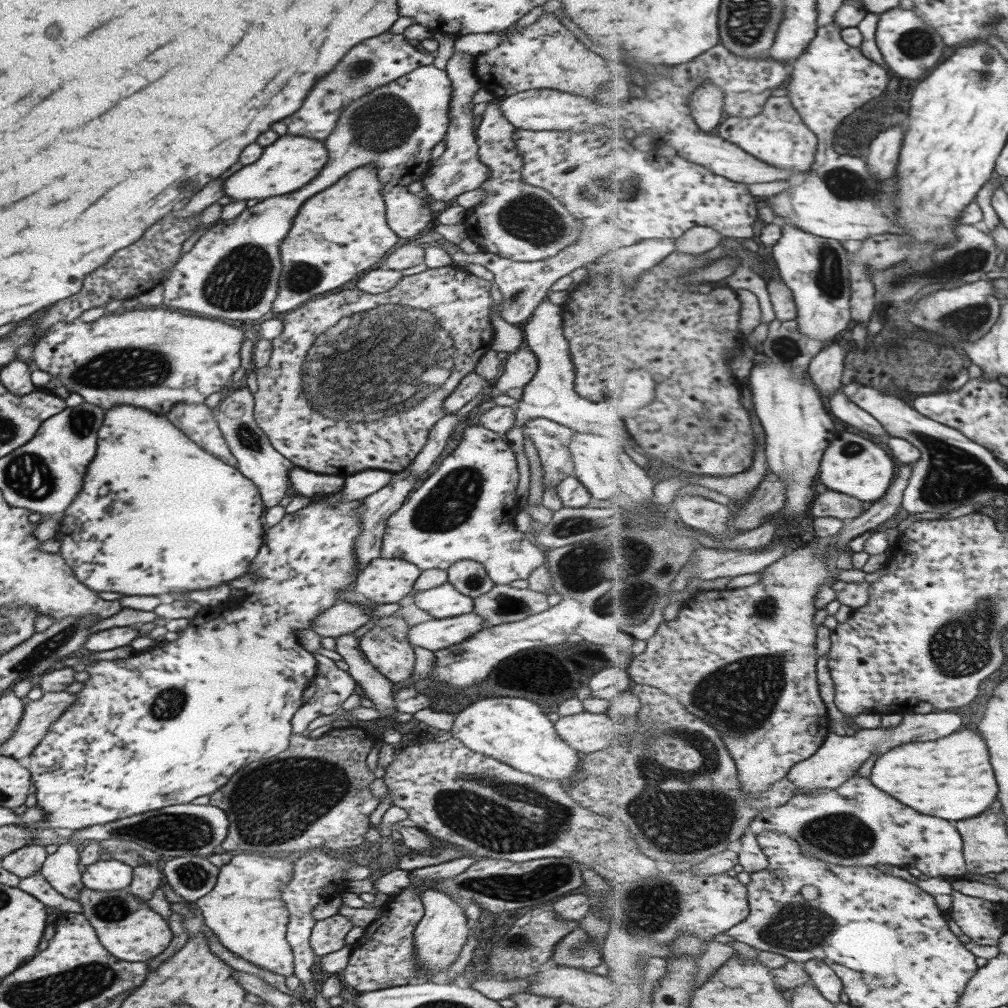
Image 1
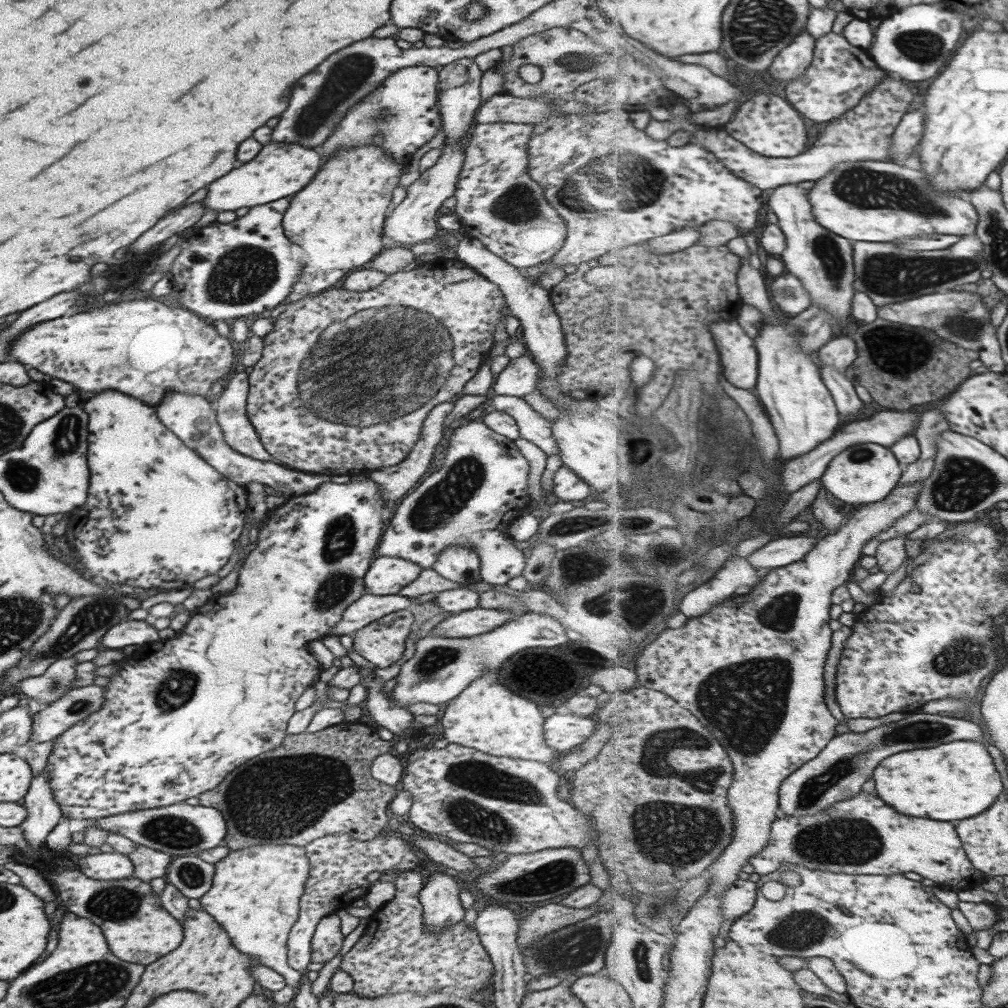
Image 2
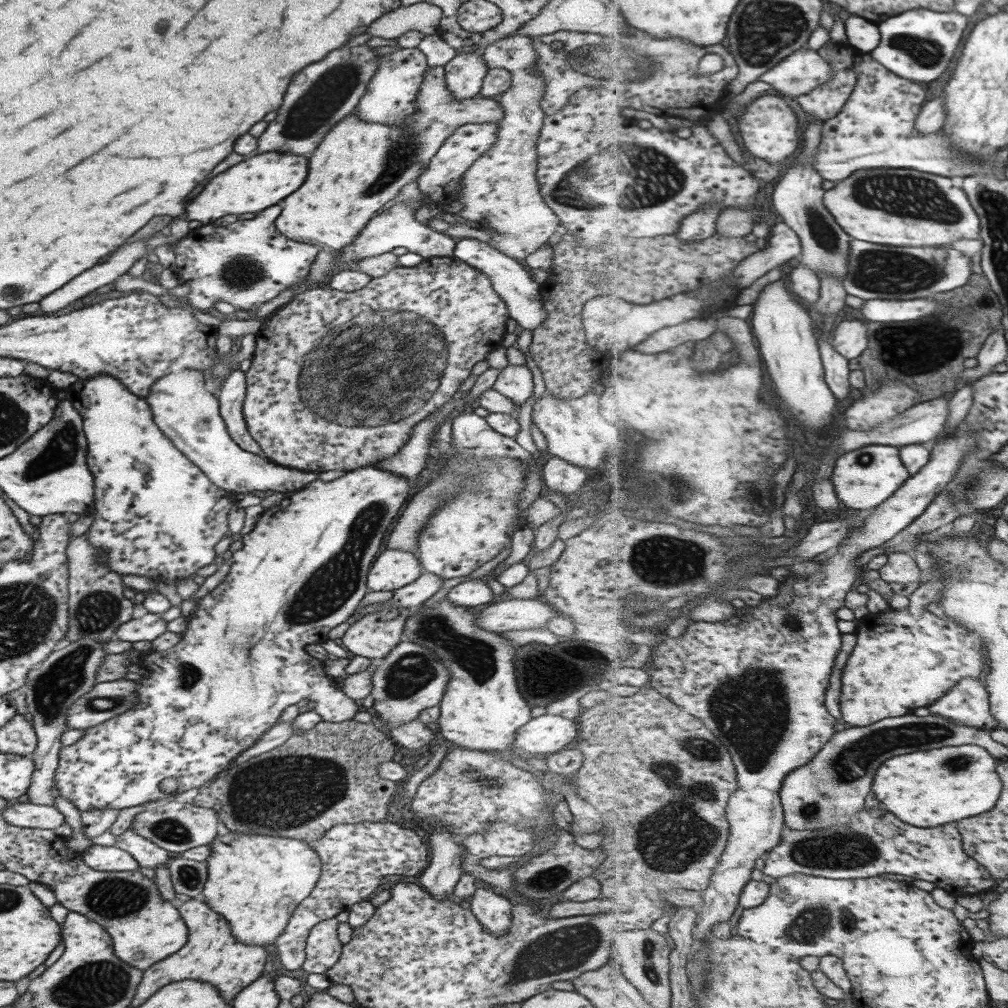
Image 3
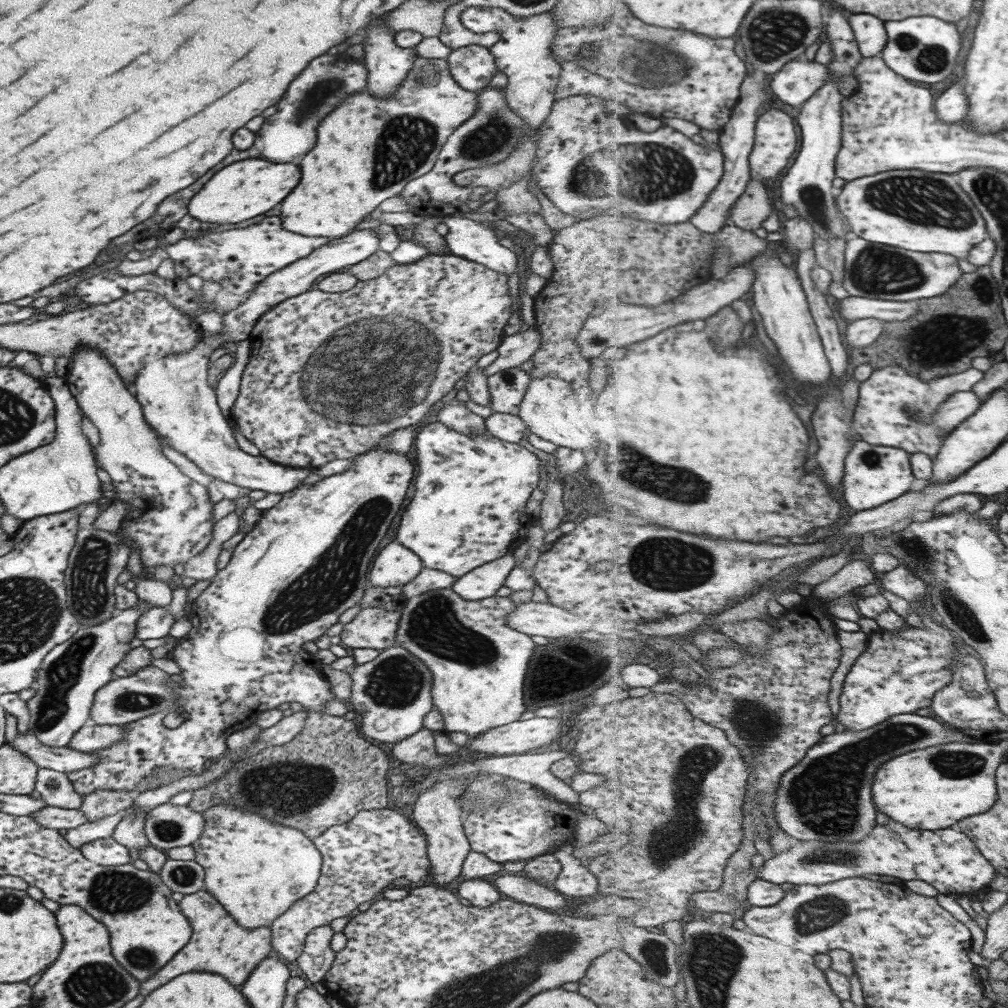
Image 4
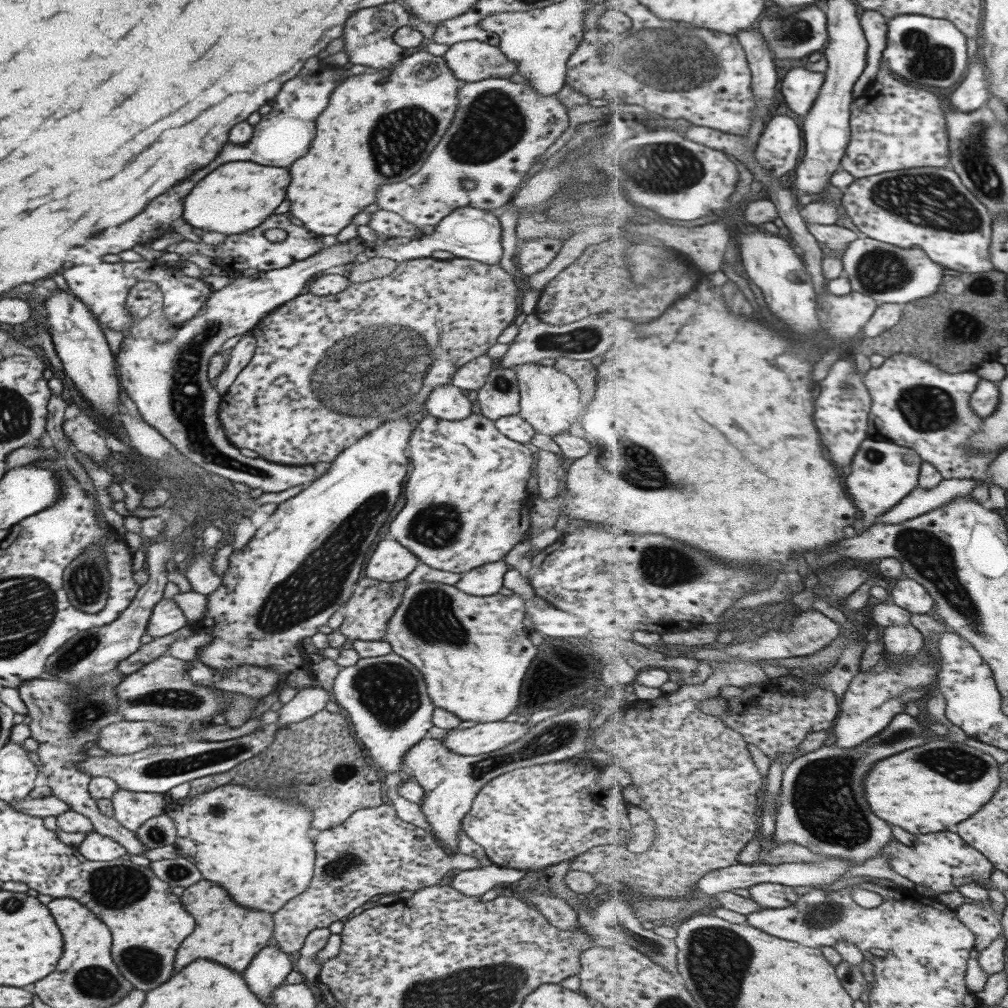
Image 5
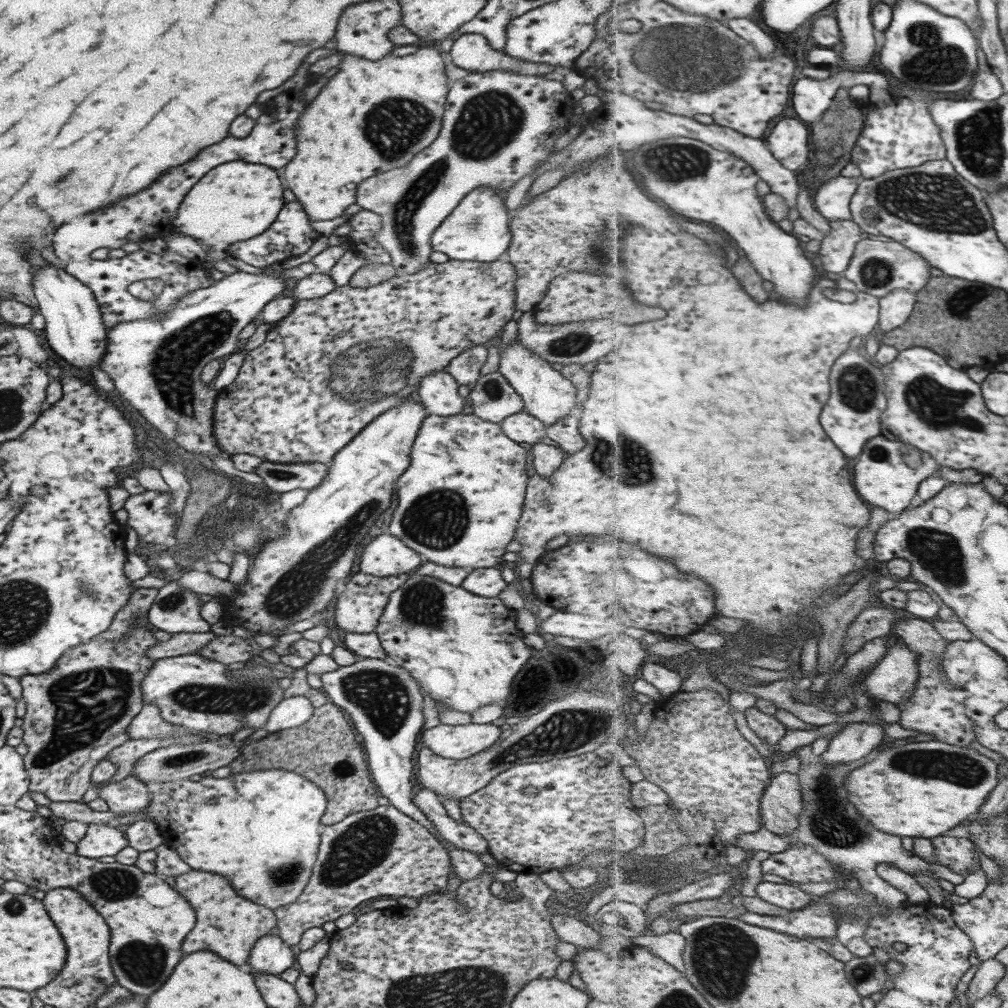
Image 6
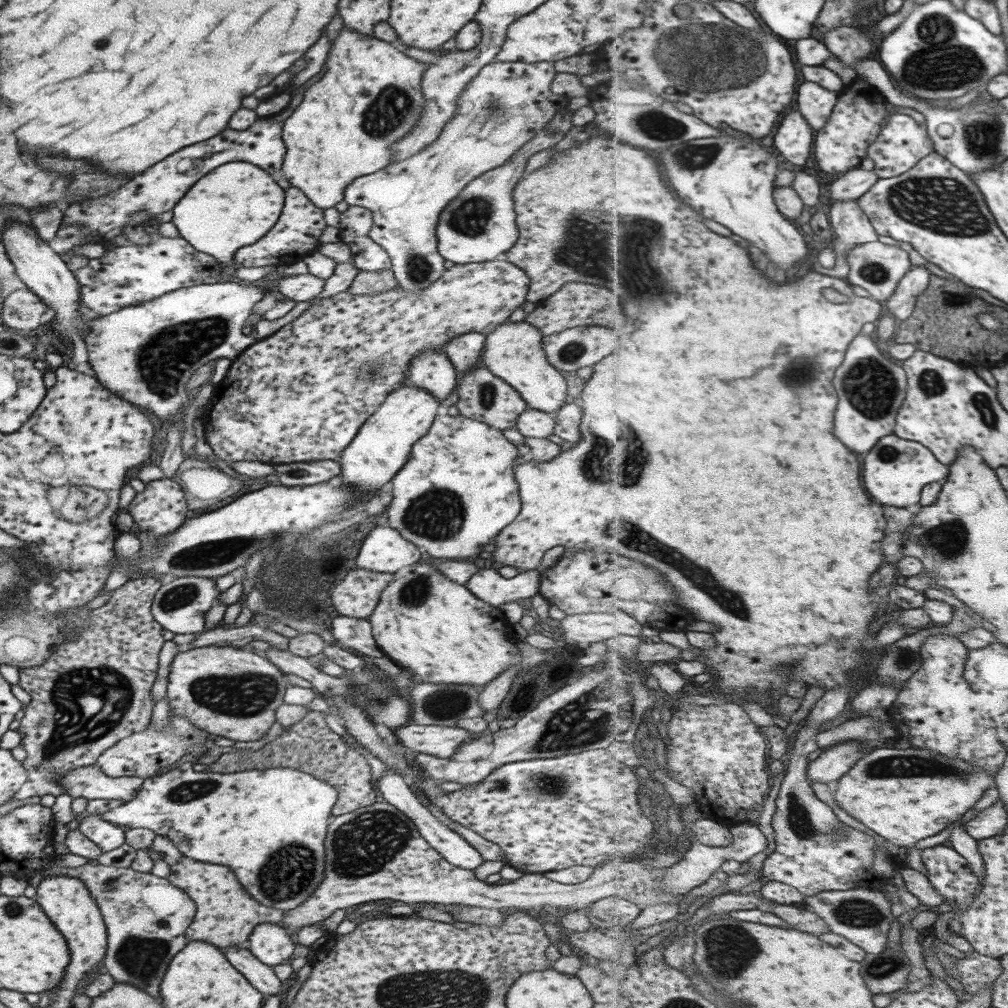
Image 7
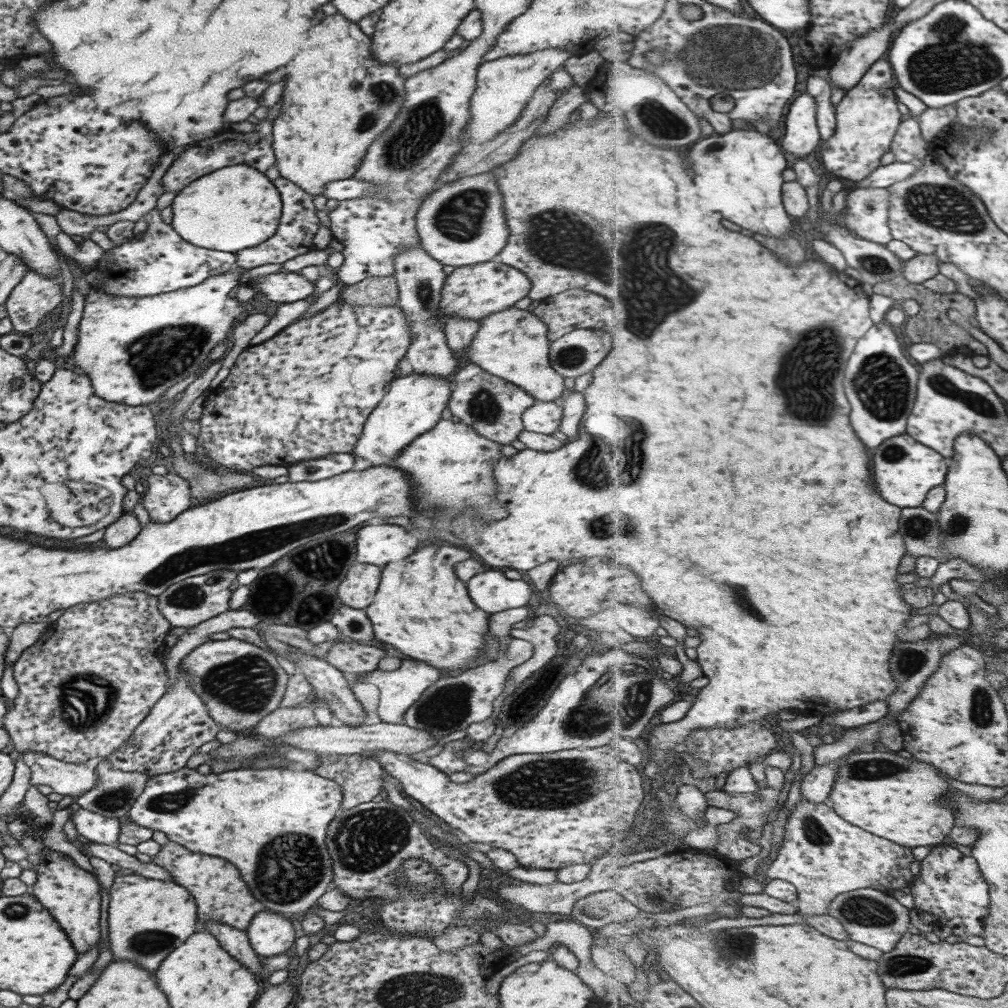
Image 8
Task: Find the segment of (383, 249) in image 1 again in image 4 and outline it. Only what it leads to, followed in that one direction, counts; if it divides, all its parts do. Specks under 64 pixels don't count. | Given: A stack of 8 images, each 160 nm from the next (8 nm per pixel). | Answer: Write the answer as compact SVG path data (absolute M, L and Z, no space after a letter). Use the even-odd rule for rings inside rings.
M419 56L413 61L413 66L411 66L404 80L398 84L397 90L395 90L390 97L384 99L372 97L364 90L358 93L348 94L332 112L329 112L329 114L318 122L315 141L317 146L313 146L313 150L311 150L309 154L303 156L303 162L299 162L299 172L301 172L301 178L299 178L299 180L301 180L301 182L299 182L299 184L295 186L295 190L291 190L291 194L287 194L287 198L279 204L279 208L281 208L281 212L279 212L279 214L281 214L281 226L289 232L302 234L304 237L323 237L327 240L338 239L349 234L349 232L354 230L354 226L357 226L363 218L366 219L368 214L372 210L375 210L375 207L382 200L399 195L405 184L410 180L431 170L441 145L454 128L457 128L462 122L471 118L471 114L473 114L475 108L477 108L477 101L476 92L465 90L452 80L451 74L448 71L446 59L428 59Z

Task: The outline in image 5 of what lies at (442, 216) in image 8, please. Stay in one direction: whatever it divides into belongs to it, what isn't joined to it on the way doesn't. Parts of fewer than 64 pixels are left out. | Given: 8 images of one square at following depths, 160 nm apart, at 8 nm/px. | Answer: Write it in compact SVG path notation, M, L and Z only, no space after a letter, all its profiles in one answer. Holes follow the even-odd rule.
M462 206L453 209L447 216L443 217L432 232L432 234L420 234L405 244L392 246L375 246L371 253L377 257L388 258L395 262L403 262L414 258L429 258L433 251L447 251L455 258L466 258L469 261L477 261L484 265L498 264L502 255L501 227L498 218L491 211Z

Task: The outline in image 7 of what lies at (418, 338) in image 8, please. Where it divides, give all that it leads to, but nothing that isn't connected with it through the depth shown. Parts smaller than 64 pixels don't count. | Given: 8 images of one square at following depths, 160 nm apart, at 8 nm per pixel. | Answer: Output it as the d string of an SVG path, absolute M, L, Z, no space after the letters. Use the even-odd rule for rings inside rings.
M491 61L480 68L461 91L456 100L453 117L441 128L439 136L431 144L401 162L389 163L371 174L355 178L343 189L345 204L371 212L372 227L368 232L369 238L381 246L390 258L389 269L401 290L423 290L425 286L435 282L444 271L444 260L436 250L434 230L438 214L446 204L458 195L467 182L507 162L521 145L555 117L559 109L563 109L564 97L550 91L550 82L556 73L554 63ZM425 349L410 360L407 380L441 402L455 390L458 376L446 353Z

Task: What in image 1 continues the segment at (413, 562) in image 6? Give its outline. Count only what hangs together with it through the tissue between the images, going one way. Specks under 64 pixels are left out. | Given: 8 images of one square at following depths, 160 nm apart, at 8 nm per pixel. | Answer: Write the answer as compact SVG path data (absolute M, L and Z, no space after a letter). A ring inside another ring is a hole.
M377 557L356 575L353 590L375 606L398 603L411 591L420 572L410 562Z

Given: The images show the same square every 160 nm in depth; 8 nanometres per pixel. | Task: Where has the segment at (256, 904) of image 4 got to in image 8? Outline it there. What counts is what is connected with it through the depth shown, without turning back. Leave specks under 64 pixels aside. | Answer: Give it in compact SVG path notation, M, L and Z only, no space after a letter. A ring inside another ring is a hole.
M187 767L148 777L141 794L131 803L123 821L162 832L192 853L221 856L239 870L251 896L267 910L284 914L303 912L332 882L331 857L323 838L331 819L341 809L340 784L300 767L231 769L219 774L200 774Z

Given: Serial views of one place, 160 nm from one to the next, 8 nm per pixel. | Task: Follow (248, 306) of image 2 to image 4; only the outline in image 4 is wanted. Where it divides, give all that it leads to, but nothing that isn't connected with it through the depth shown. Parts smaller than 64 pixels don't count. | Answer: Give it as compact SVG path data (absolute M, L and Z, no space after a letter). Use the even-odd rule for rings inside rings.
M267 216L258 223L227 232L210 232L207 235L191 239L179 239L164 246L167 257L189 269L189 274L196 274L202 280L213 280L221 288L237 296L247 296L259 281L268 274L290 265L307 254L329 242L323 237L304 237L292 233L281 226L280 218Z

